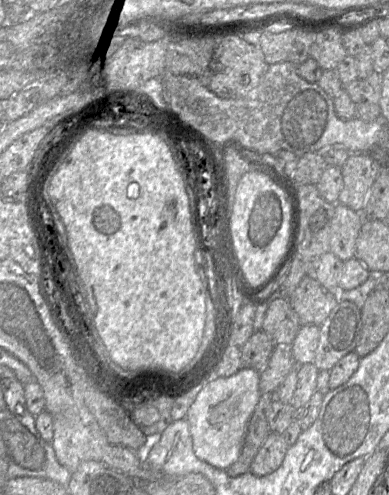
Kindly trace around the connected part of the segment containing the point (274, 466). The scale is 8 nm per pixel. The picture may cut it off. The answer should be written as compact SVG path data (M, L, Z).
M271 432L255 455L250 470L255 476L265 476L277 470L289 446L282 434Z

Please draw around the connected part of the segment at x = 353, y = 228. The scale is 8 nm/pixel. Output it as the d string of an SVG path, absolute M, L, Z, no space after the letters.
M336 203L330 226L330 252L342 261L355 257L356 240L363 221L361 213Z

